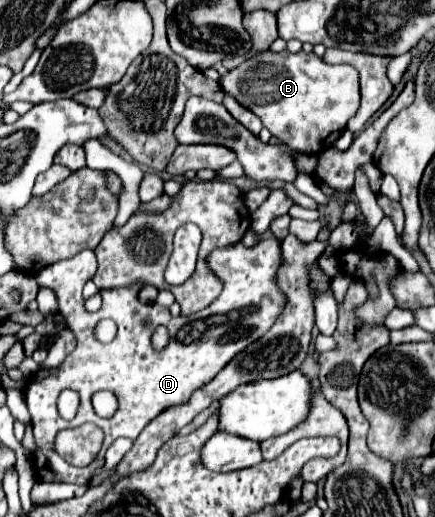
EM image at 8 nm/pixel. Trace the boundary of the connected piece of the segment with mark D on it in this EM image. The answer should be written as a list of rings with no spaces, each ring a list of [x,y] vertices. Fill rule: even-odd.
[[[269,239],[269,241],[261,241],[257,243],[253,249],[245,249],[243,243],[237,243],[235,247],[229,249],[219,249],[215,253],[209,255],[209,265],[215,271],[215,275],[219,275],[223,279],[223,291],[219,295],[219,299],[215,299],[209,307],[205,307],[203,311],[199,311],[197,315],[189,315],[189,317],[171,317],[167,307],[159,307],[157,303],[145,305],[137,299],[137,293],[141,291],[141,283],[133,283],[131,287],[119,287],[119,289],[111,289],[107,293],[103,293],[103,305],[97,313],[87,313],[83,307],[83,297],[81,297],[81,289],[85,285],[87,279],[93,277],[95,273],[95,253],[93,251],[81,251],[75,257],[67,259],[67,261],[57,261],[53,265],[43,267],[35,279],[39,285],[51,287],[57,297],[59,297],[59,313],[67,319],[69,329],[73,329],[73,333],[77,335],[77,349],[75,353],[71,353],[57,369],[51,371],[39,371],[37,377],[31,377],[23,389],[25,395],[25,403],[27,409],[31,413],[31,421],[33,421],[33,429],[35,429],[35,443],[37,443],[37,453],[33,455],[33,465],[39,473],[39,477],[43,481],[69,481],[69,483],[77,483],[77,485],[87,485],[93,473],[93,467],[101,467],[103,465],[103,457],[105,451],[109,449],[109,445],[119,439],[119,437],[127,437],[127,439],[135,439],[143,427],[149,425],[149,421],[153,421],[159,413],[163,413],[169,407],[177,407],[189,401],[189,397],[203,389],[239,351],[243,351],[247,345],[255,343],[259,337],[263,337],[273,323],[277,321],[277,317],[283,313],[285,305],[287,305],[287,295],[279,289],[277,285],[277,273],[283,267],[283,255],[279,251],[279,243],[277,239]],[[101,319],[113,319],[117,323],[117,335],[111,343],[101,343],[95,337],[95,327]],[[157,325],[165,325],[169,329],[169,345],[163,351],[155,351],[151,347],[151,333]],[[63,389],[75,389],[81,395],[81,405],[77,411],[77,417],[73,421],[63,421],[57,413],[57,397]],[[107,389],[107,391],[117,391],[117,401],[119,401],[119,409],[111,419],[101,419],[95,415],[93,407],[91,407],[91,395]],[[83,423],[93,423],[99,429],[103,429],[105,439],[103,439],[103,447],[99,451],[99,455],[95,457],[95,461],[91,465],[87,465],[85,469],[81,467],[73,467],[69,465],[65,459],[61,459],[53,447],[55,441],[55,433],[59,429],[71,429],[71,427],[79,427]],[[45,469],[49,469],[51,473],[45,475]]]

